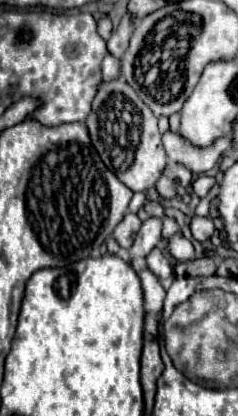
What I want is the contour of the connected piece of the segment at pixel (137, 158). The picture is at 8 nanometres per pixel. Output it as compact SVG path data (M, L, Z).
M122 75L112 81L100 81L92 101L92 111L84 123L100 159L128 189L146 191L148 187L154 187L168 165L168 157L160 143L158 119L148 105L140 101L136 91L124 81Z

